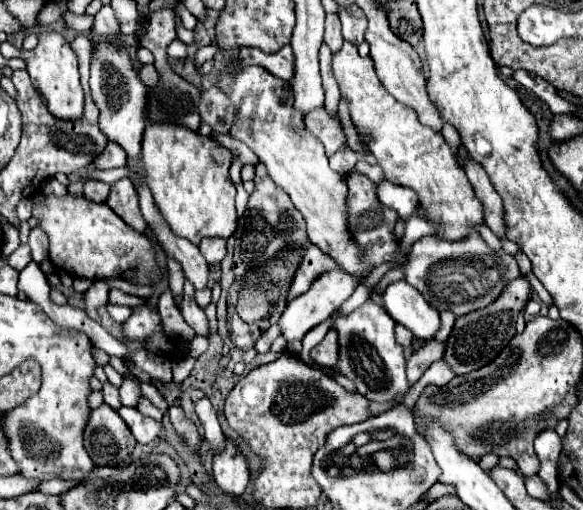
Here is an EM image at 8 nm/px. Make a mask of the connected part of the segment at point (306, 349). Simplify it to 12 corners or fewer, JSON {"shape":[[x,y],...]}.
{"shape":[[332,318],[312,328],[302,338],[302,361],[313,368],[310,350],[326,336]]}

